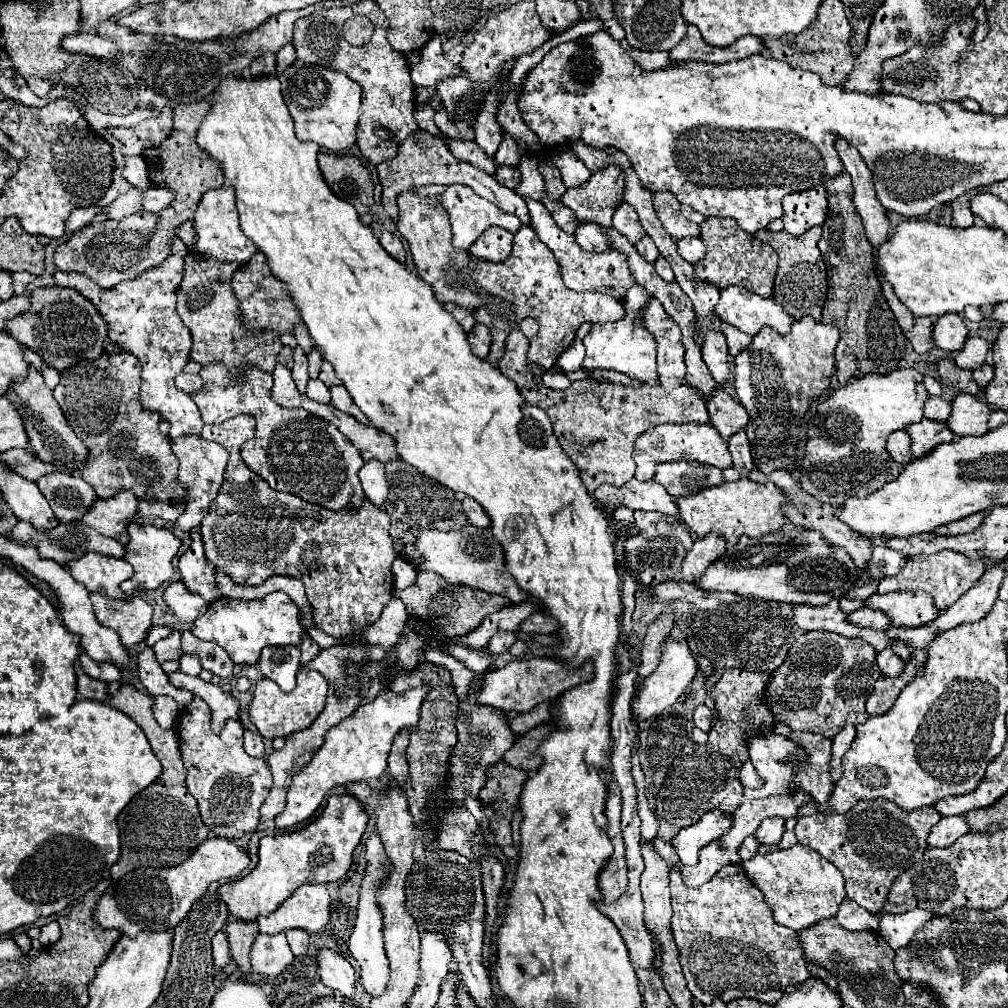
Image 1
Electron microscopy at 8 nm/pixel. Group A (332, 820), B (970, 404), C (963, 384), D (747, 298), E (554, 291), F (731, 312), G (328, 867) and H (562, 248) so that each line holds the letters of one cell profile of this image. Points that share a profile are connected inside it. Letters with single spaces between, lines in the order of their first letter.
A G
B
C
D F
E
H

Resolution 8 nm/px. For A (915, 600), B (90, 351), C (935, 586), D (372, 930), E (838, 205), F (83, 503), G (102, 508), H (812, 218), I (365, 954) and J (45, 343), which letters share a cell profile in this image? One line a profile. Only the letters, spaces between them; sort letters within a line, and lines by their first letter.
A
B J
C
D I
E
F
G
H

